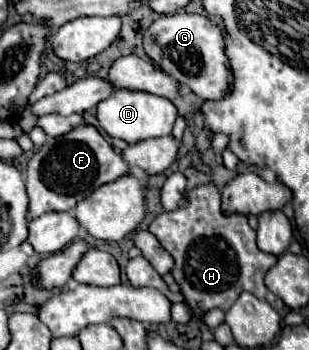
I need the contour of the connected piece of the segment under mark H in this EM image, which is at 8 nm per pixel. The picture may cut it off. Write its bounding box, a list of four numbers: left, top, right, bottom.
[149,183,283,317]

